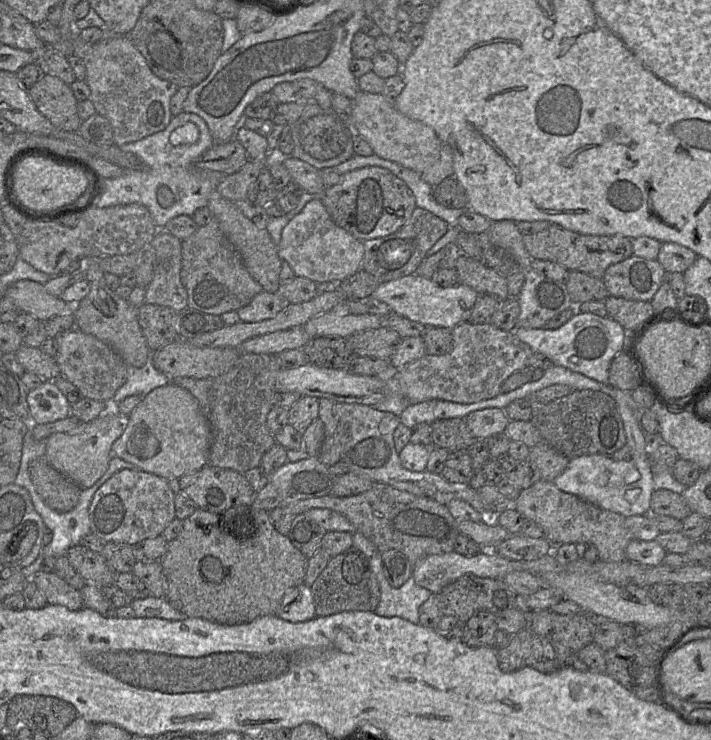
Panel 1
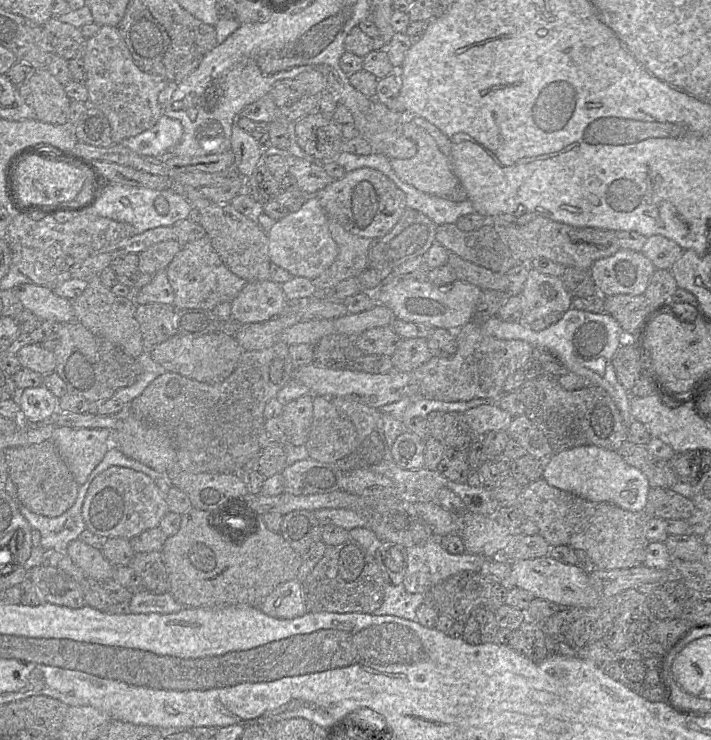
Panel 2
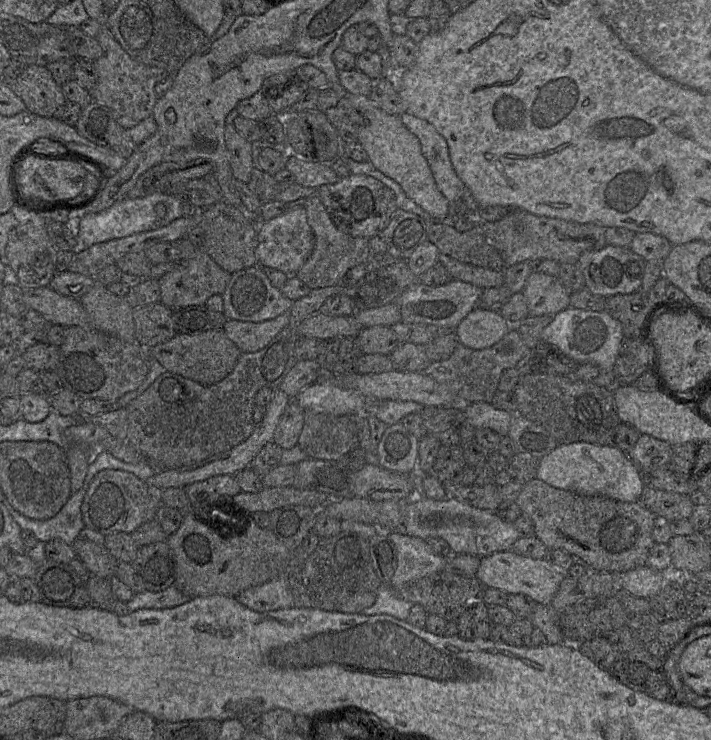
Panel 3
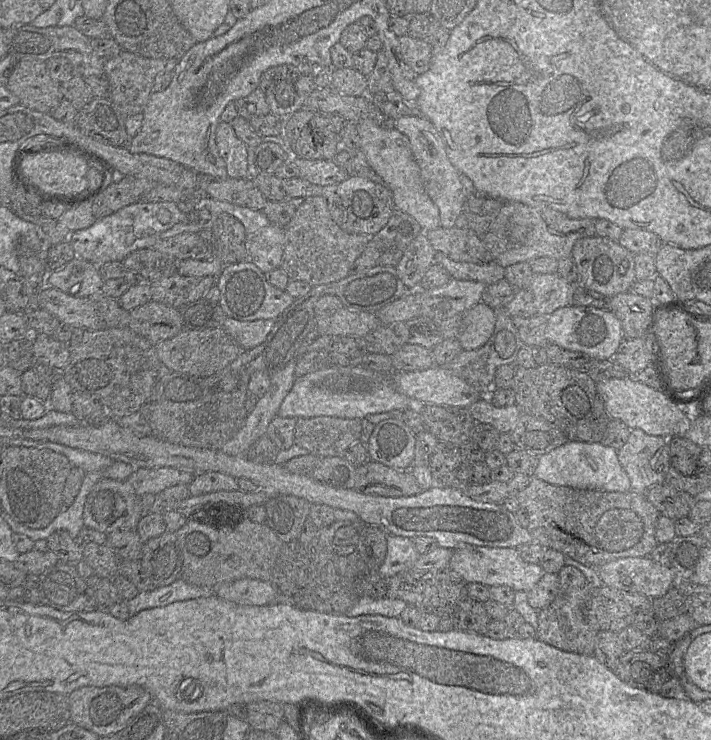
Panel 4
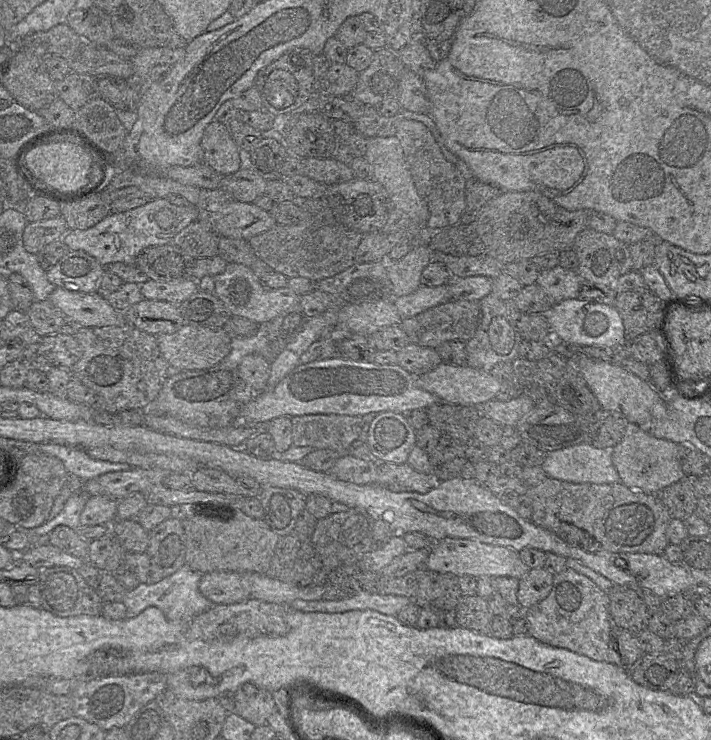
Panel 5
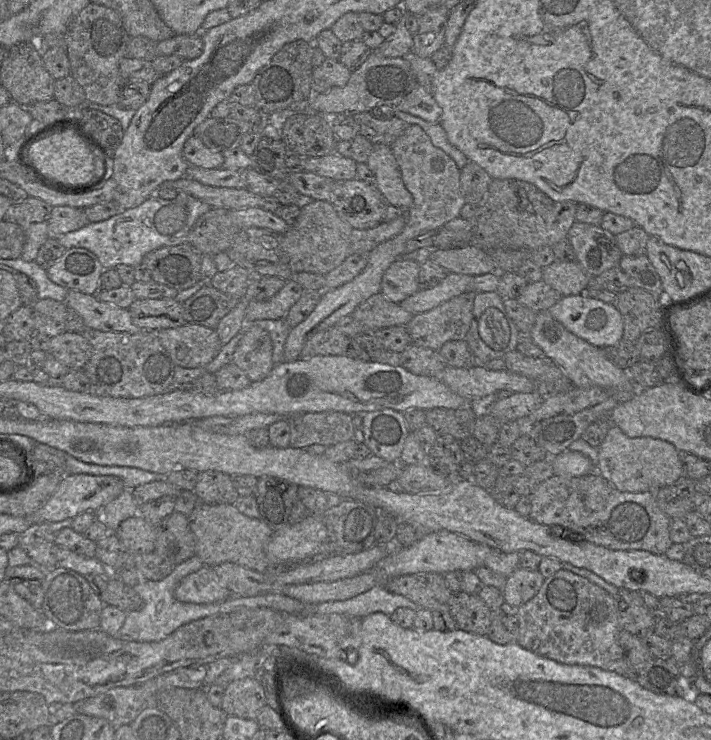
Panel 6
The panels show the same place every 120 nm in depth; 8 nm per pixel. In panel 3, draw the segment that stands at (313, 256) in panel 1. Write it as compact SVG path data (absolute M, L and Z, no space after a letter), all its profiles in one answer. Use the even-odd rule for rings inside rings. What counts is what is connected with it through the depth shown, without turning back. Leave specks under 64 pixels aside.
M302 206L290 209L284 215L269 221L256 220L256 226L257 247L255 256L257 266L272 268L288 276L294 276L311 255L315 244L313 231L307 222L305 208Z

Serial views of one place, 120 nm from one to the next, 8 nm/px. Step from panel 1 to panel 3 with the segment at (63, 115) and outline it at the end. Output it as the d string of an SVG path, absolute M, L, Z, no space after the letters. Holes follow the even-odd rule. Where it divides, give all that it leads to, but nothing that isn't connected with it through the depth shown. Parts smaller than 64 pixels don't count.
M27 65L10 87L29 112L61 119L67 99L46 66Z

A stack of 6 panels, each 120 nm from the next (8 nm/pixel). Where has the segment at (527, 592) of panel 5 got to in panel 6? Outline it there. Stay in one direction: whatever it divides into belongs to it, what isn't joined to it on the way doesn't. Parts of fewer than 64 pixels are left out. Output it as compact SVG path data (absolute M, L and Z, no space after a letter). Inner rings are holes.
M517 568L507 577L502 590L505 602L520 607L537 594L544 580L538 570Z

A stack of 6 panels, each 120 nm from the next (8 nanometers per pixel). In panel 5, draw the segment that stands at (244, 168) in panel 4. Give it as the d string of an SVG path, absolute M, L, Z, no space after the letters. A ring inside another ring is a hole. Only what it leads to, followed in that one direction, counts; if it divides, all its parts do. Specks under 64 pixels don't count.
M213 120L204 131L201 147L204 163L220 175L233 174L241 169L240 148L225 124Z

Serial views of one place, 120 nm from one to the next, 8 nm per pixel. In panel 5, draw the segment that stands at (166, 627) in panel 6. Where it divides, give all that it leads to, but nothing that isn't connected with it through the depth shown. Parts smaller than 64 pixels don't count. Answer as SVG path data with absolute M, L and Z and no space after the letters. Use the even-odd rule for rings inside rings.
M187 565L155 584L140 583L135 589L127 591L123 598L126 618L134 618L148 607L157 607L173 623L189 623L196 615L215 606L199 591L199 583L204 573L194 571Z

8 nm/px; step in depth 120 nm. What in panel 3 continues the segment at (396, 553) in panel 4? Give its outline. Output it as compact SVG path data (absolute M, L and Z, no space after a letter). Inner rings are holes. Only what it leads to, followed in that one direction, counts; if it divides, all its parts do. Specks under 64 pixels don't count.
M398 531L387 533L397 550L397 567L390 584L392 588L444 571L446 557L436 555L426 540Z

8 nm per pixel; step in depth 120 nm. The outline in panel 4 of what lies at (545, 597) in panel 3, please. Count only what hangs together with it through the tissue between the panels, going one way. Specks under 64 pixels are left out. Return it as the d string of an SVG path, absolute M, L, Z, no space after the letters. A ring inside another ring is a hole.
M461 545L453 550L448 570L467 583L480 583L488 587L508 586L514 591L530 591L545 574L540 564L523 560L516 548L493 548Z

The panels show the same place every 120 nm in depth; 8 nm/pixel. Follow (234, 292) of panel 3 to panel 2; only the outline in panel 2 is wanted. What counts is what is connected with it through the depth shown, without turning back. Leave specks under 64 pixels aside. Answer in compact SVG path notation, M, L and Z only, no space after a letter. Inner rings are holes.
M270 279L247 282L230 303L232 318L243 324L250 324L281 315L290 303L281 285Z

